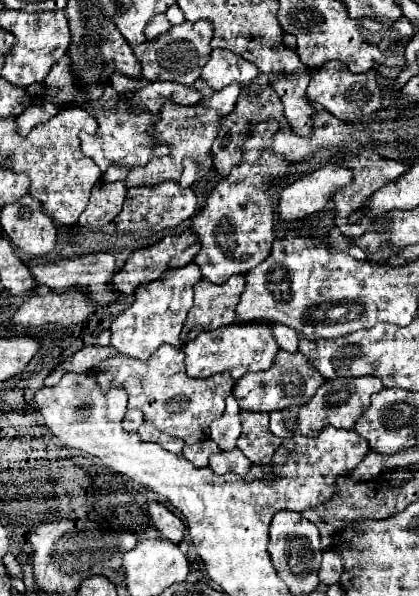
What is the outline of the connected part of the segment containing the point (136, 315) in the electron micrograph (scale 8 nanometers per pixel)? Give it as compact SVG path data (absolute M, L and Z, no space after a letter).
M188 263L186 267L164 271L158 281L140 285L134 295L134 303L112 321L112 347L122 355L130 355L140 361L150 359L150 355L164 343L180 347L180 331L192 307L192 287L200 279L200 267L196 263Z

